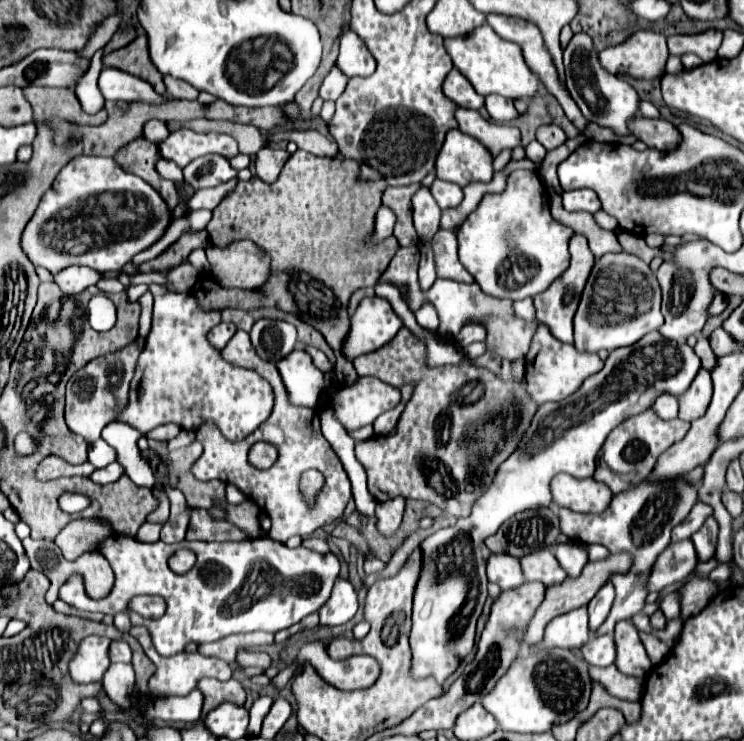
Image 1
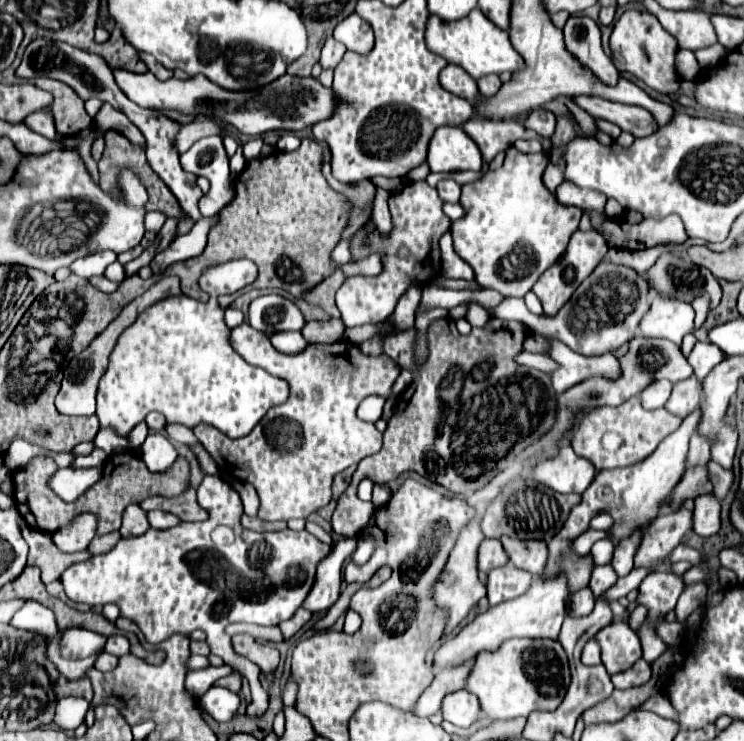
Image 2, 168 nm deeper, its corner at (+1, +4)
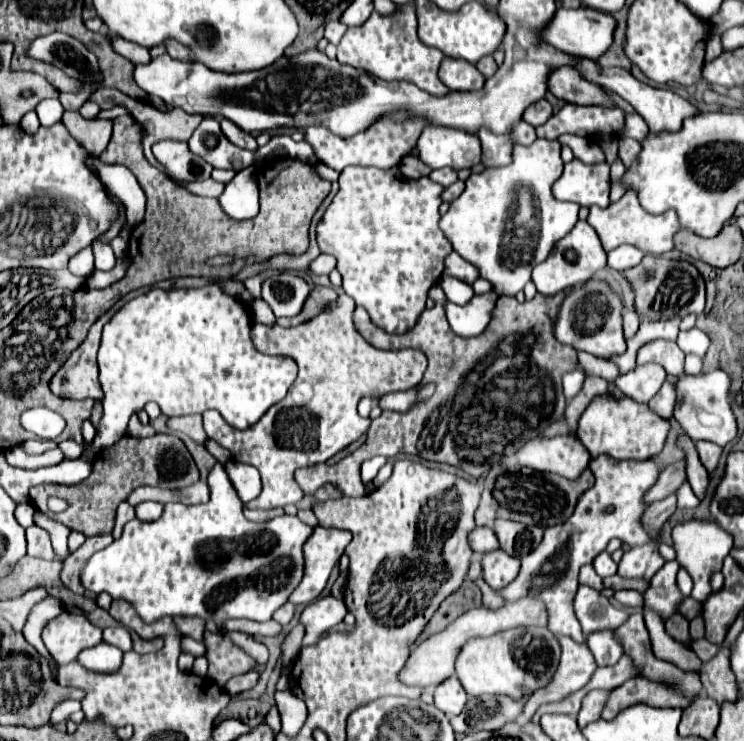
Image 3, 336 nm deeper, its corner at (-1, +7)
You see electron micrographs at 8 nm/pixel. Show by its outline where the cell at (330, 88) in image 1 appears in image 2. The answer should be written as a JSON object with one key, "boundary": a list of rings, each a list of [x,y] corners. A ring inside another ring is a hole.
{"boundary":[[[332,36],[326,38],[324,46],[322,46],[322,68],[336,68],[336,64],[342,60],[346,52],[346,46],[344,44],[338,44],[338,40],[334,40]]]}

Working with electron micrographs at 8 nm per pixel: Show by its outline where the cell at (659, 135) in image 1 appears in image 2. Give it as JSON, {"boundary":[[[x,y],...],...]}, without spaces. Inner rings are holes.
{"boundary":[[[574,96],[572,102],[576,106],[580,106],[582,110],[586,110],[590,116],[608,120],[608,122],[620,126],[624,132],[634,134],[636,138],[648,136],[648,134],[656,132],[656,128],[658,128],[652,114],[640,106],[628,106],[628,104],[604,100],[600,96]]]}

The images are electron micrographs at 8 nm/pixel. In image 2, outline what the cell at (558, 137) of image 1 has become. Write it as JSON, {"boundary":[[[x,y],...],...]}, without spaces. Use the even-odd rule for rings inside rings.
{"boundary":[[[536,108],[528,114],[528,118],[524,120],[524,126],[538,132],[540,136],[546,136],[550,138],[552,132],[554,132],[554,126],[556,126],[556,116],[550,112],[550,110],[544,110],[544,108]]]}

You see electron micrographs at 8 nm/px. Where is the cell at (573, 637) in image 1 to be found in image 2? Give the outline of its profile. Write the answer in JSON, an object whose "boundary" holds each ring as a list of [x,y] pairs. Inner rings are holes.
{"boundary":[[[586,586],[586,588],[580,588],[578,592],[574,592],[568,602],[572,602],[568,606],[570,616],[588,616],[594,608],[594,594],[590,592],[590,586]]]}

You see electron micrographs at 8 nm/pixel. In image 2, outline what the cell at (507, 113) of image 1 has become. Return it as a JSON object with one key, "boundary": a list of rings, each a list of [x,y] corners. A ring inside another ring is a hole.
{"boundary":[[[482,76],[482,80],[478,80],[478,88],[482,92],[482,96],[494,96],[500,90],[502,82],[498,76]]]}

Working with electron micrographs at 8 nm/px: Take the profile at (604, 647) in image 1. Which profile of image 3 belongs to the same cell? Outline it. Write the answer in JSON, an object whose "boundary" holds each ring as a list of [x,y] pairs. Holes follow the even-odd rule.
{"boundary":[[[560,637],[558,641],[562,645],[562,657],[560,657],[556,677],[552,679],[552,685],[548,685],[548,689],[540,689],[532,693],[532,697],[526,701],[522,711],[524,719],[532,719],[532,715],[540,705],[562,701],[570,693],[582,689],[592,679],[598,667],[586,643],[576,643],[576,641],[572,643],[570,637]]]}

